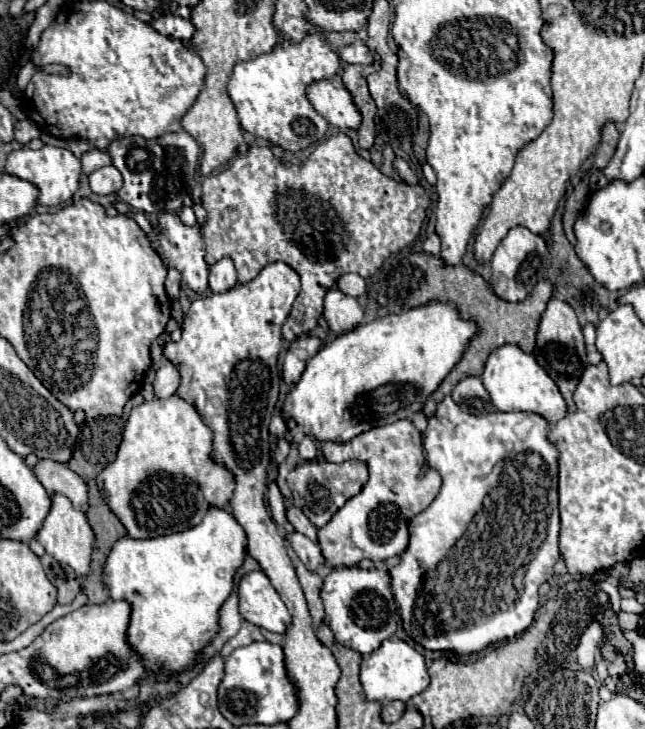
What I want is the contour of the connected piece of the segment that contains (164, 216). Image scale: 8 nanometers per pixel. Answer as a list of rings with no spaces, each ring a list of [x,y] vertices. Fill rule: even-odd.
[[[195,204],[194,208],[196,208],[197,225],[189,227],[173,213],[159,213],[155,233],[147,233],[147,239],[149,239],[149,245],[155,249],[155,253],[161,257],[163,265],[177,269],[181,273],[181,281],[197,295],[203,295],[209,291],[209,285],[207,285],[209,267],[203,259],[205,249],[203,249],[203,237],[201,237],[201,227],[203,227],[203,221],[207,221],[207,211],[201,204]]]

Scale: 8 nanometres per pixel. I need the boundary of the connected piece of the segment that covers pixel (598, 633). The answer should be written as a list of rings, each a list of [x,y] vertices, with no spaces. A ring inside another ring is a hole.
[[[593,621],[585,629],[585,633],[581,635],[581,641],[577,647],[577,661],[581,663],[583,669],[595,667],[595,657],[597,657],[597,649],[599,649],[601,639],[603,639],[603,627],[597,621]]]

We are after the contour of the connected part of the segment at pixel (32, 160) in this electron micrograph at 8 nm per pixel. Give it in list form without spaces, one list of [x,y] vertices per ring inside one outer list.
[[[43,145],[37,151],[29,149],[29,147],[23,147],[19,151],[13,151],[7,157],[5,171],[11,173],[11,175],[17,175],[19,179],[25,179],[25,181],[37,185],[41,205],[61,205],[61,203],[67,203],[79,189],[81,161],[69,149],[63,149],[63,147]]]

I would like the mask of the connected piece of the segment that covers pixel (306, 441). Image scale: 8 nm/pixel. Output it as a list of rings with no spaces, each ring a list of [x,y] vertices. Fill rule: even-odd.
[[[311,435],[303,437],[303,441],[299,443],[299,455],[305,461],[313,461],[317,457],[317,441]]]

